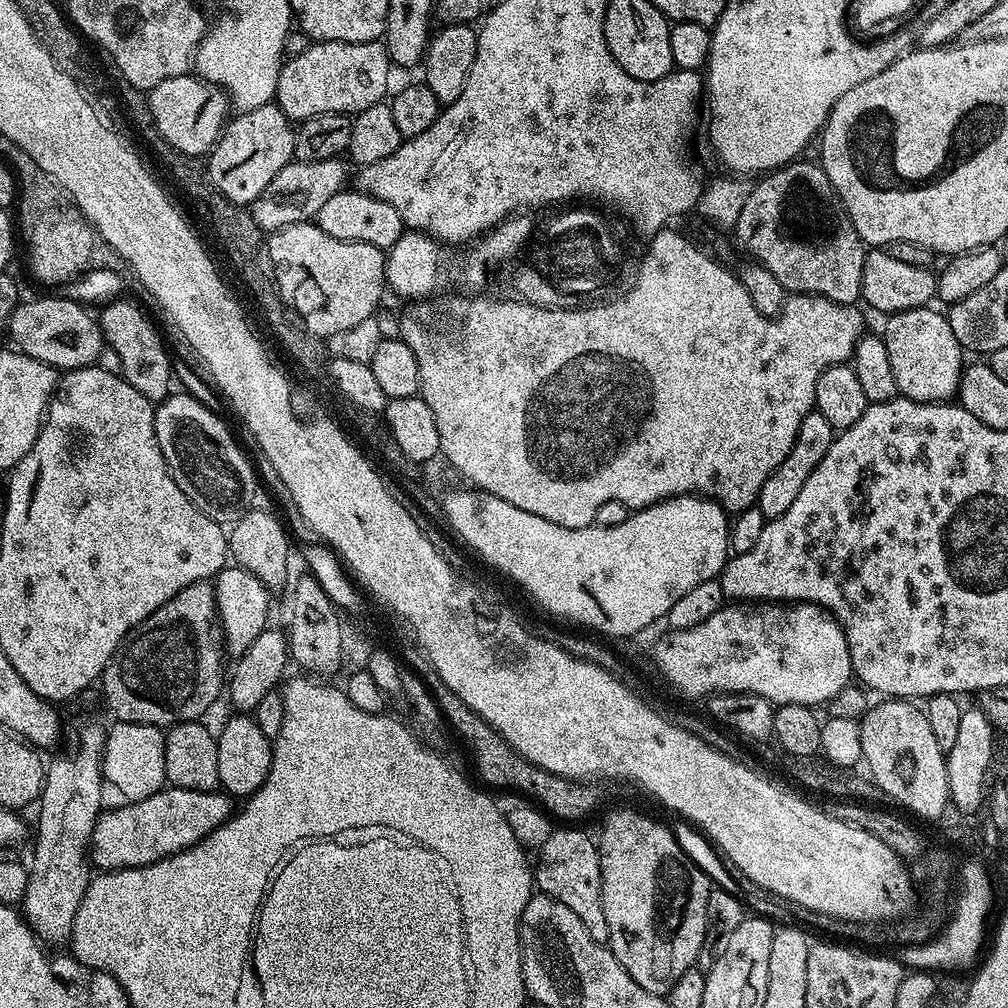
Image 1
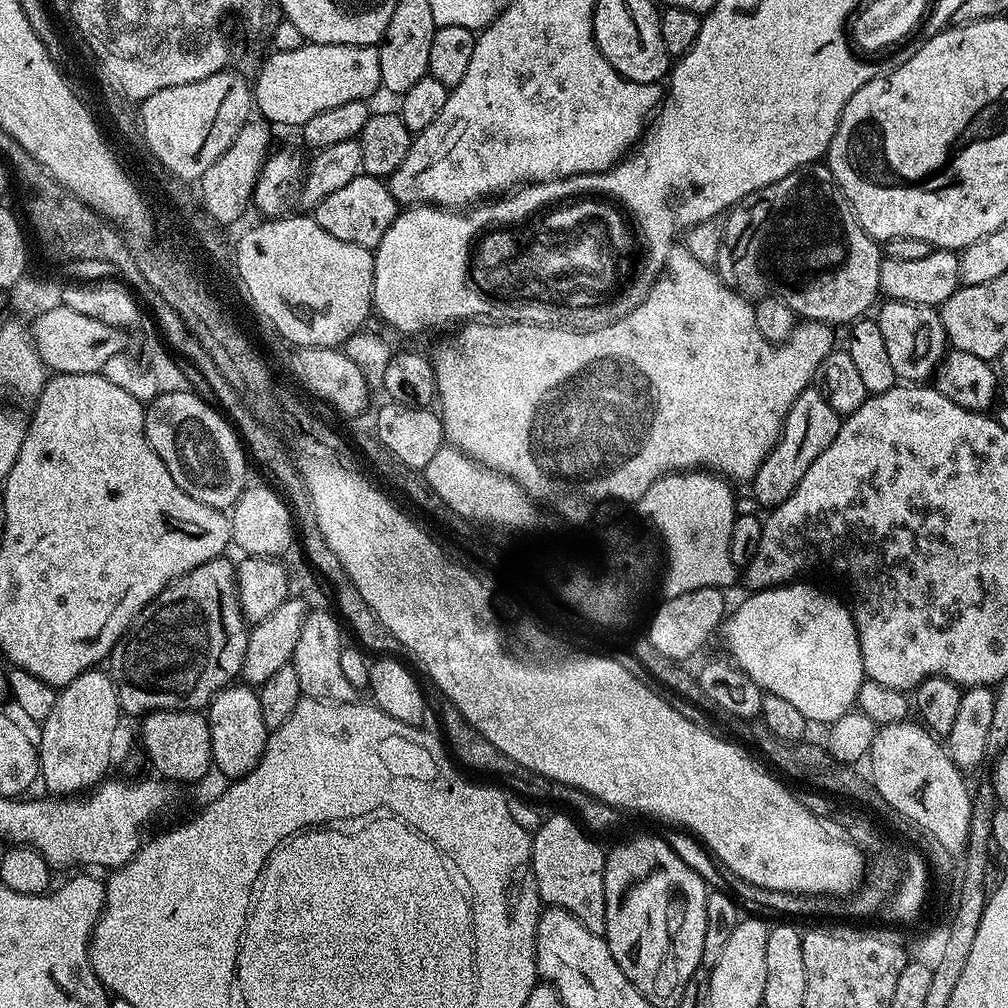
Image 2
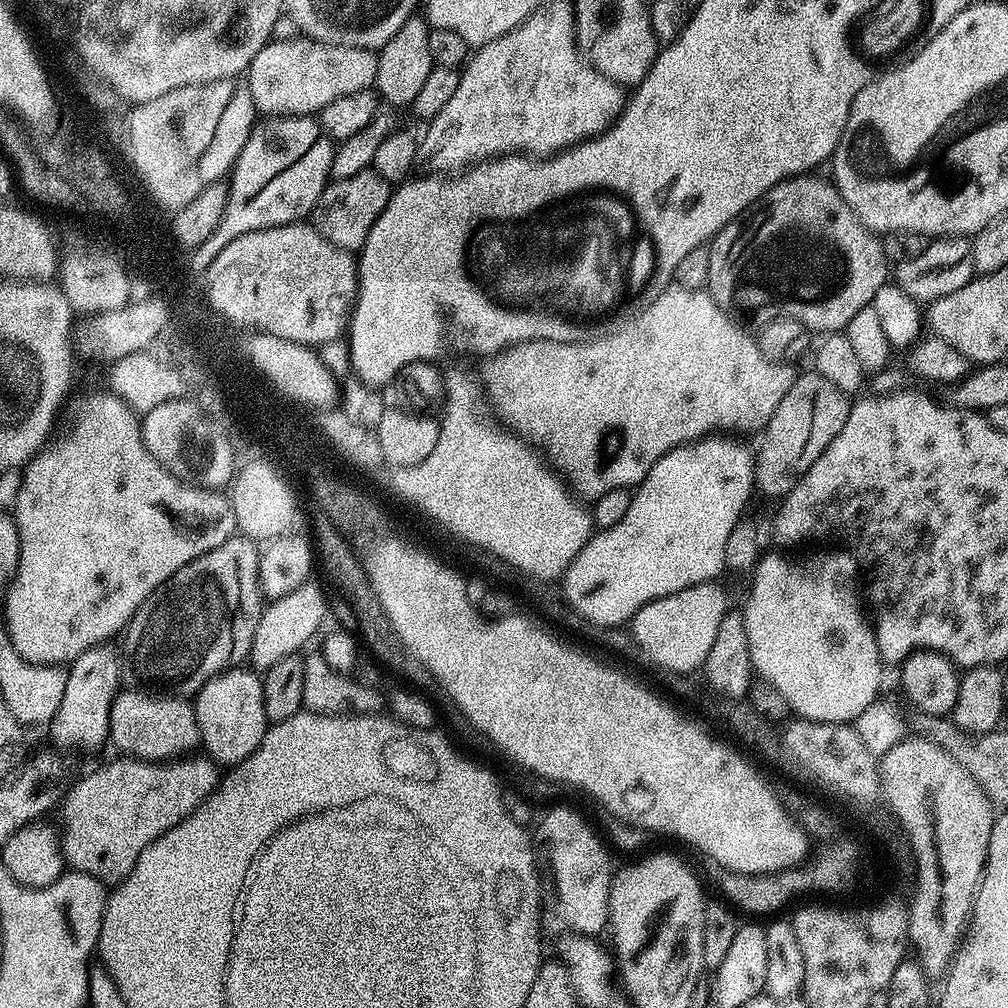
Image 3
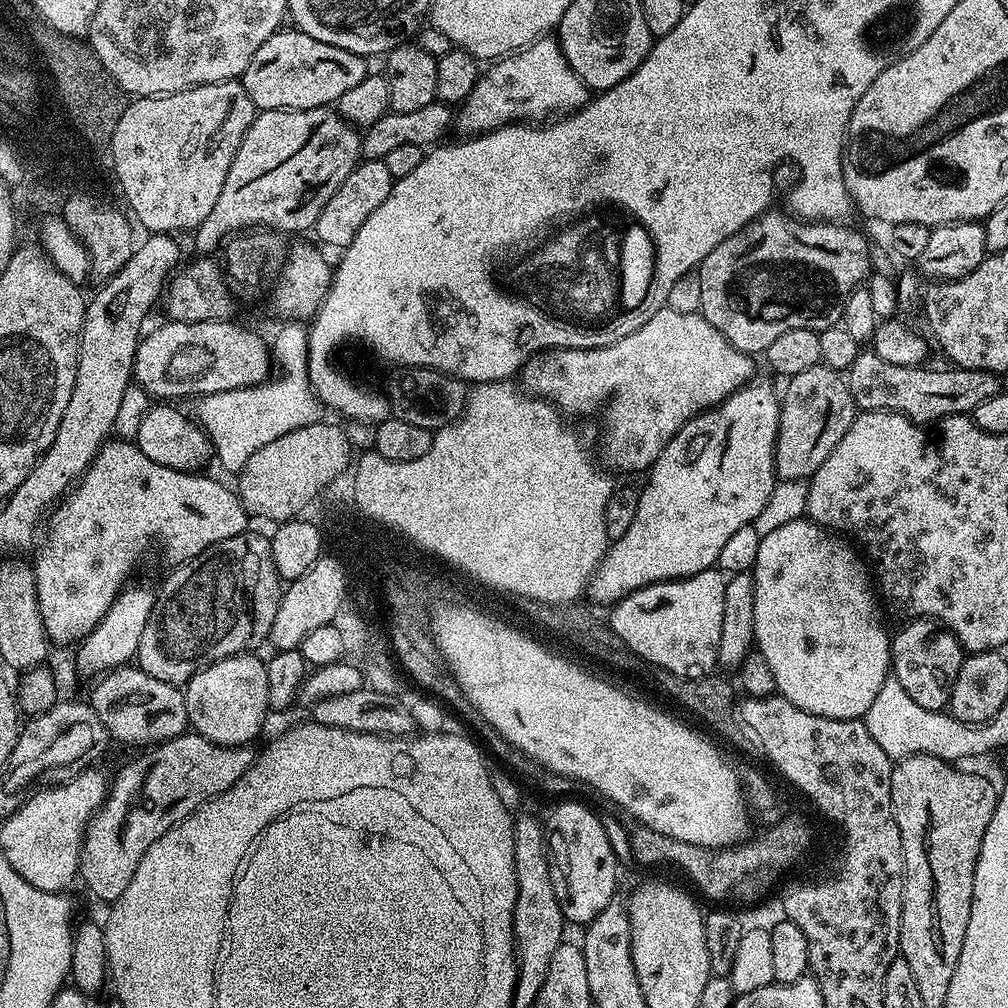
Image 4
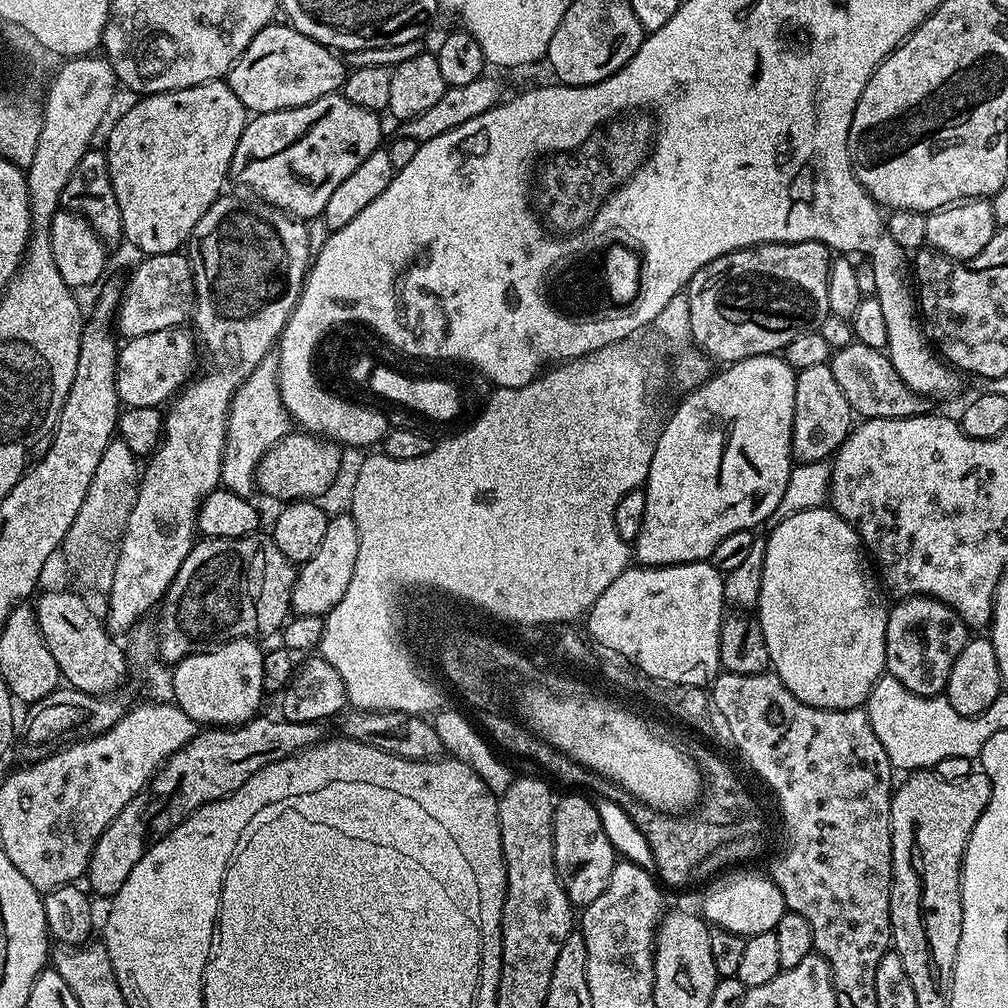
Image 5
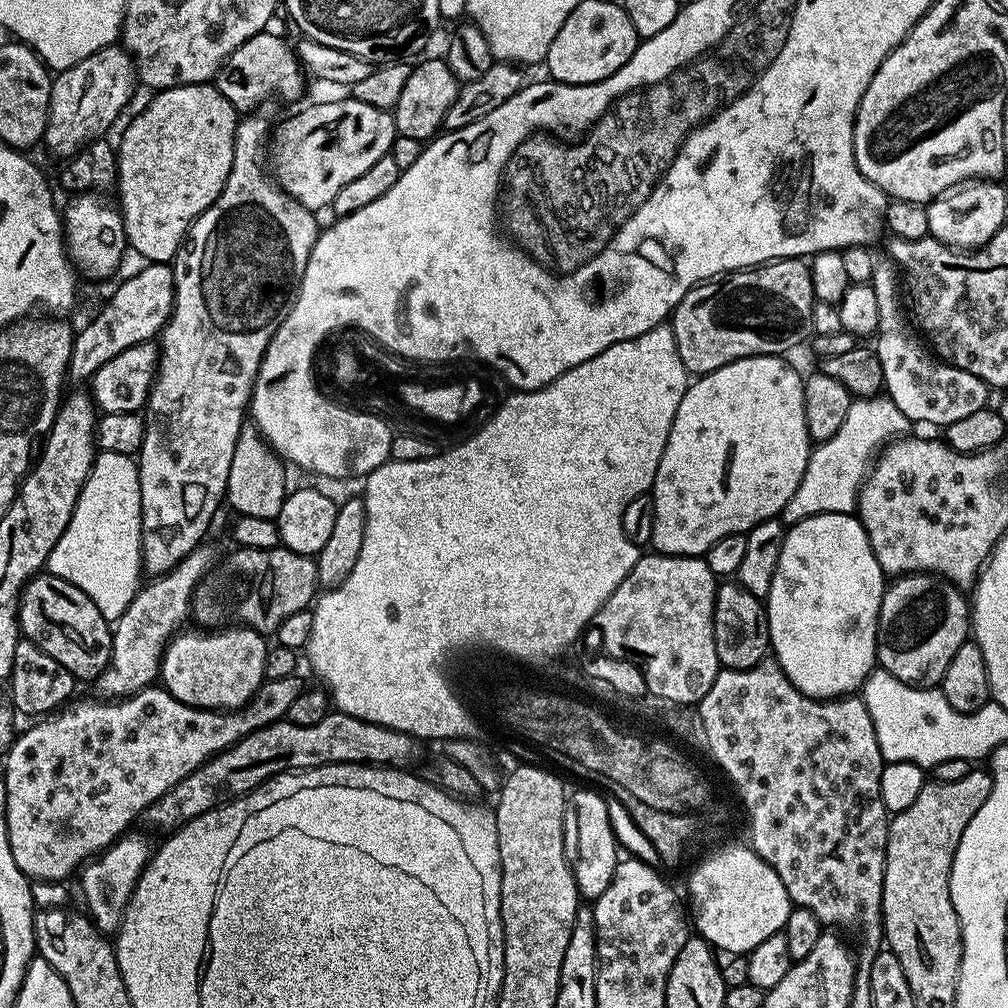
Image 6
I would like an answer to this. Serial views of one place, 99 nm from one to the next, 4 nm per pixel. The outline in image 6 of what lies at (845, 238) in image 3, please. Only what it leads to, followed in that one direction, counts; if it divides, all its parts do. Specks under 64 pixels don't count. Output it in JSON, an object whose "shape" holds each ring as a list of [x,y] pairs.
{"shape":[[[804,258],[772,260],[769,264],[760,264],[757,268],[741,268],[739,272],[729,272],[691,288],[682,302],[678,302],[670,317],[682,366],[686,366],[690,374],[703,374],[747,356],[780,356],[798,347],[804,335],[805,340],[809,335],[812,307],[818,303],[808,266],[809,261]]]}

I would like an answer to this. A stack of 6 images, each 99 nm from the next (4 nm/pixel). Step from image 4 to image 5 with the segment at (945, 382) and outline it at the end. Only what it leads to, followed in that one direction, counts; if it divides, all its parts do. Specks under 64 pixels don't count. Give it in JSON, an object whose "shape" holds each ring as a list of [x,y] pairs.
{"shape":[[[854,342],[850,346],[833,351],[830,367],[846,402],[850,402],[857,417],[865,420],[893,420],[907,416],[922,416],[929,411],[929,401],[908,391],[902,378],[898,378],[898,370],[894,370],[887,355],[881,350]]]}

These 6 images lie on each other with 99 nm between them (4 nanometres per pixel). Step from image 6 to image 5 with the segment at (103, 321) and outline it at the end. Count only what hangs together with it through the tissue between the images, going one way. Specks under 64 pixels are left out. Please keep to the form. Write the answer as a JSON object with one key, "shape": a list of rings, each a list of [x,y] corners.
{"shape":[[[183,251],[167,252],[157,256],[144,256],[141,264],[132,272],[128,285],[123,285],[120,306],[116,309],[114,328],[124,340],[133,340],[142,334],[154,334],[154,330],[179,328],[184,319],[193,315],[196,306],[196,283],[192,277],[192,261]]]}

